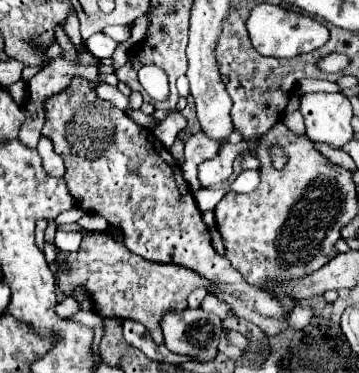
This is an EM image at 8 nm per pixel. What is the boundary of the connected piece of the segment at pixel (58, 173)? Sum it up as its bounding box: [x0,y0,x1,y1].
[37,135,65,177]

